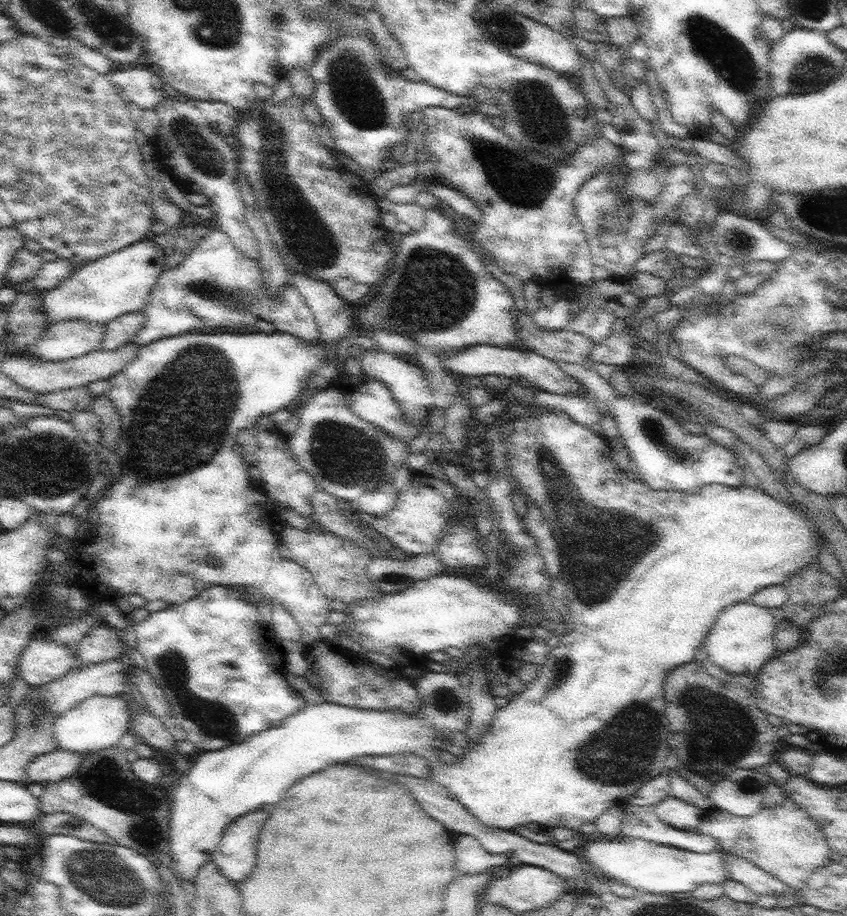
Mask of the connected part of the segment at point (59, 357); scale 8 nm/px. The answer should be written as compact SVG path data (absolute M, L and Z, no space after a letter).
M82 318L58 320L52 326L47 326L30 353L52 362L78 358L100 349L104 333L106 324L102 322L90 322Z

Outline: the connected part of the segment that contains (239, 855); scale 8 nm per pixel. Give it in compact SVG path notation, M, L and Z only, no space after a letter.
M260 809L244 814L224 830L216 852L212 854L212 861L228 879L244 884L244 880L255 869L259 834L270 812L272 810Z

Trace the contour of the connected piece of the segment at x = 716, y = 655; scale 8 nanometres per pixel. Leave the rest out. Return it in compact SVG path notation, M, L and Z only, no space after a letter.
M751 599L724 609L703 644L709 660L732 674L757 676L762 666L777 654L774 635L778 622L766 606L758 606Z

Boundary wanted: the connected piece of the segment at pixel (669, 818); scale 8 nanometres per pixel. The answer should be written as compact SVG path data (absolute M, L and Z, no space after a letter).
M669 796L656 805L658 818L678 830L698 831L702 821L703 810L680 798Z

